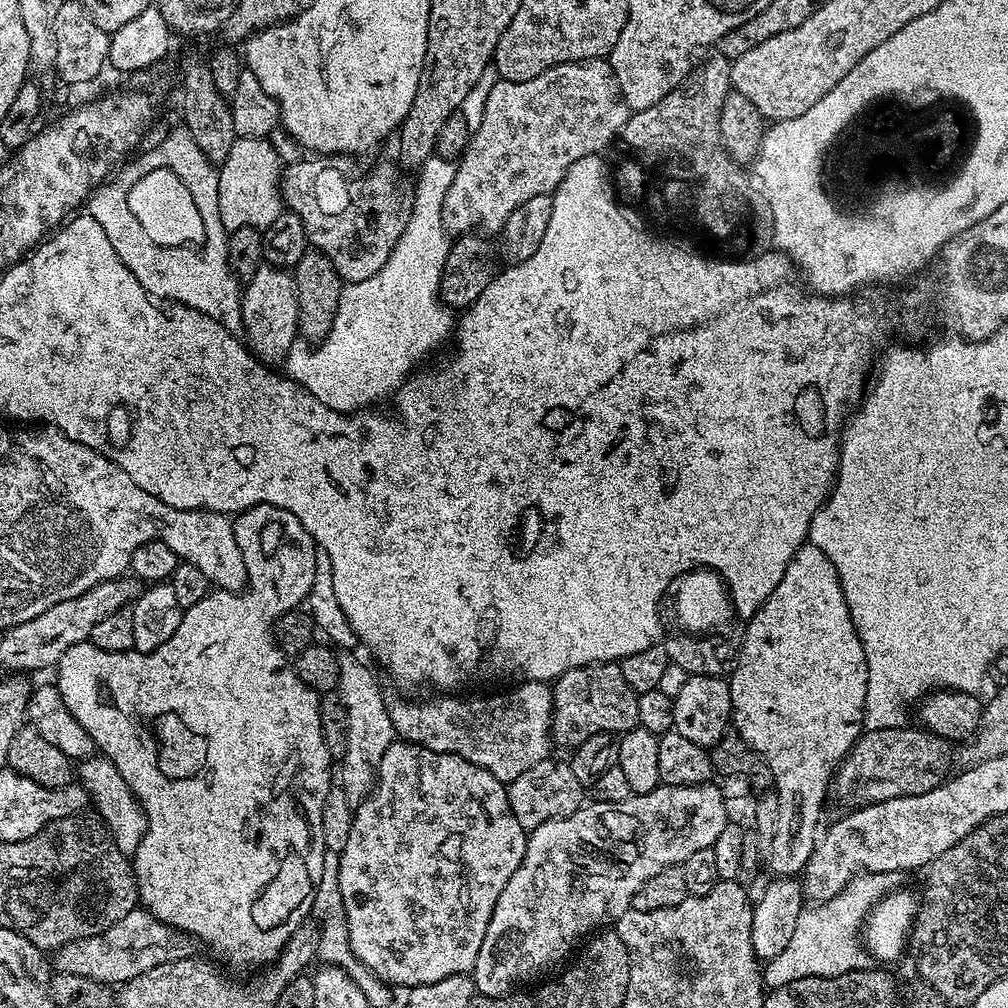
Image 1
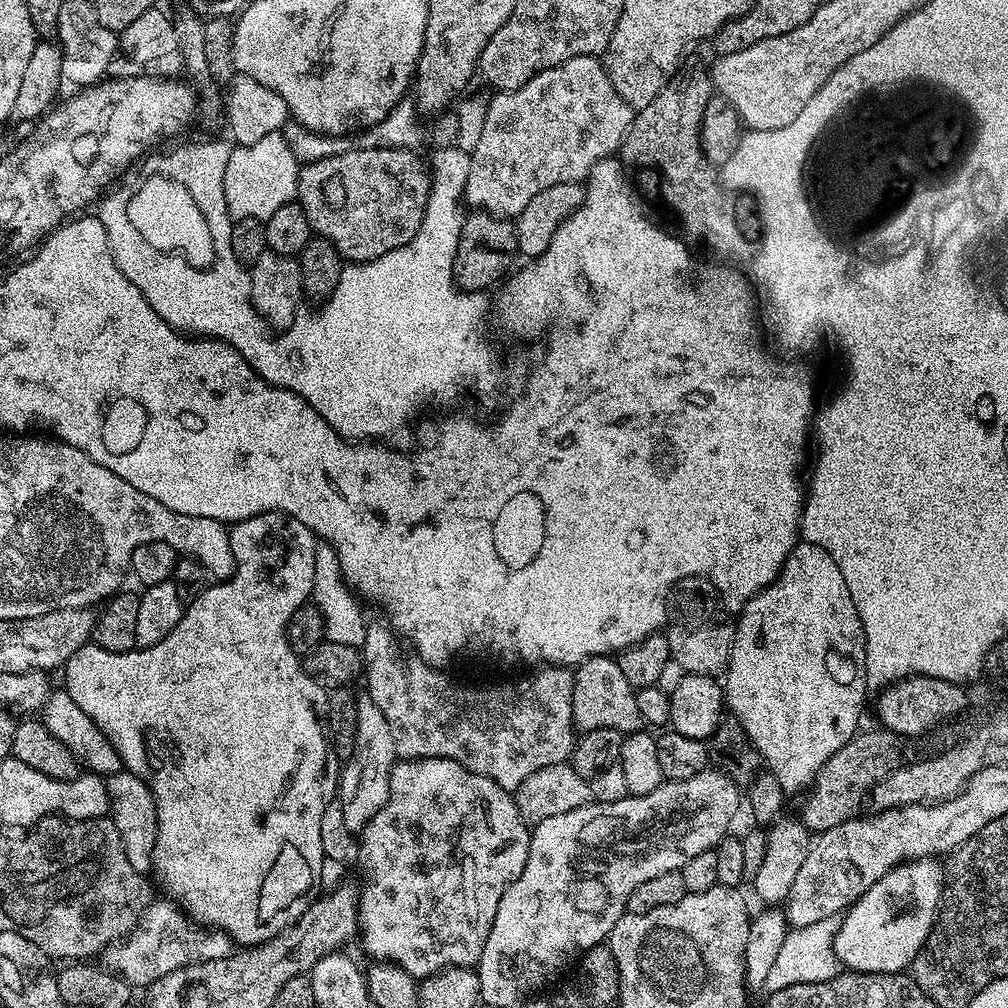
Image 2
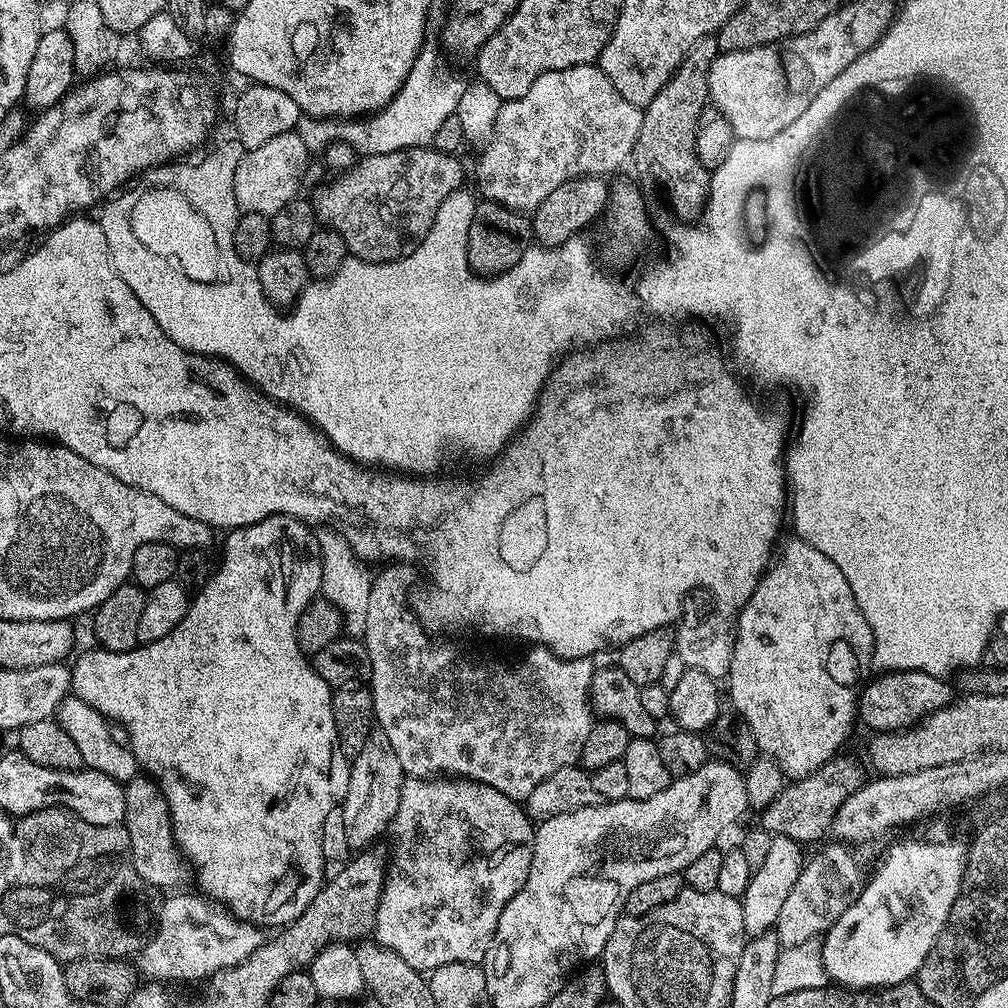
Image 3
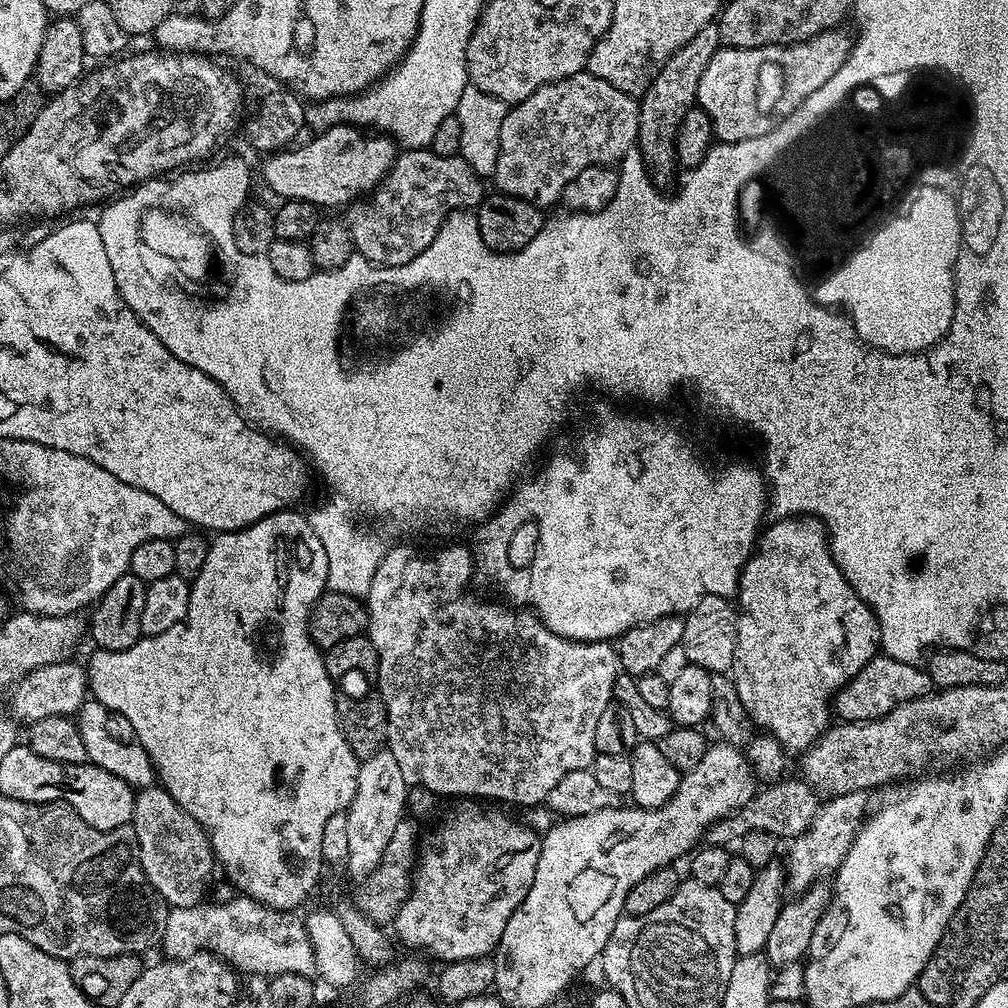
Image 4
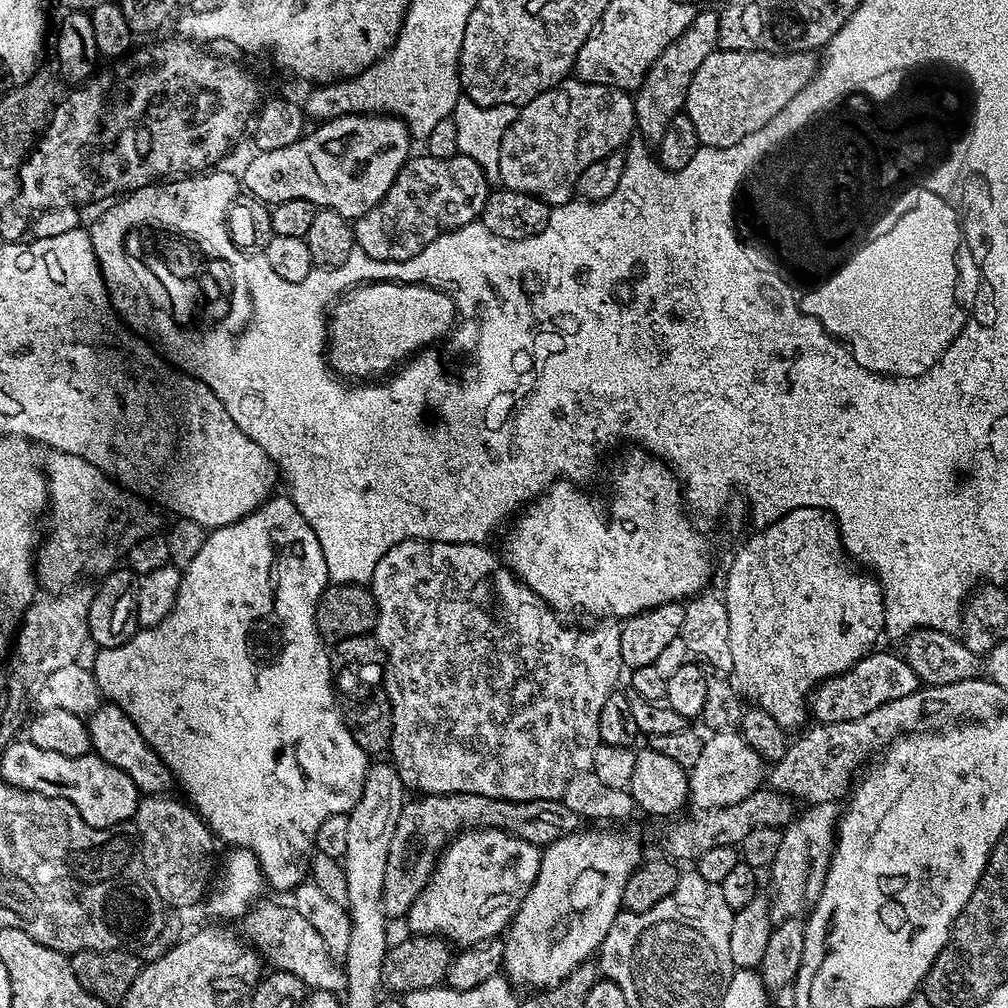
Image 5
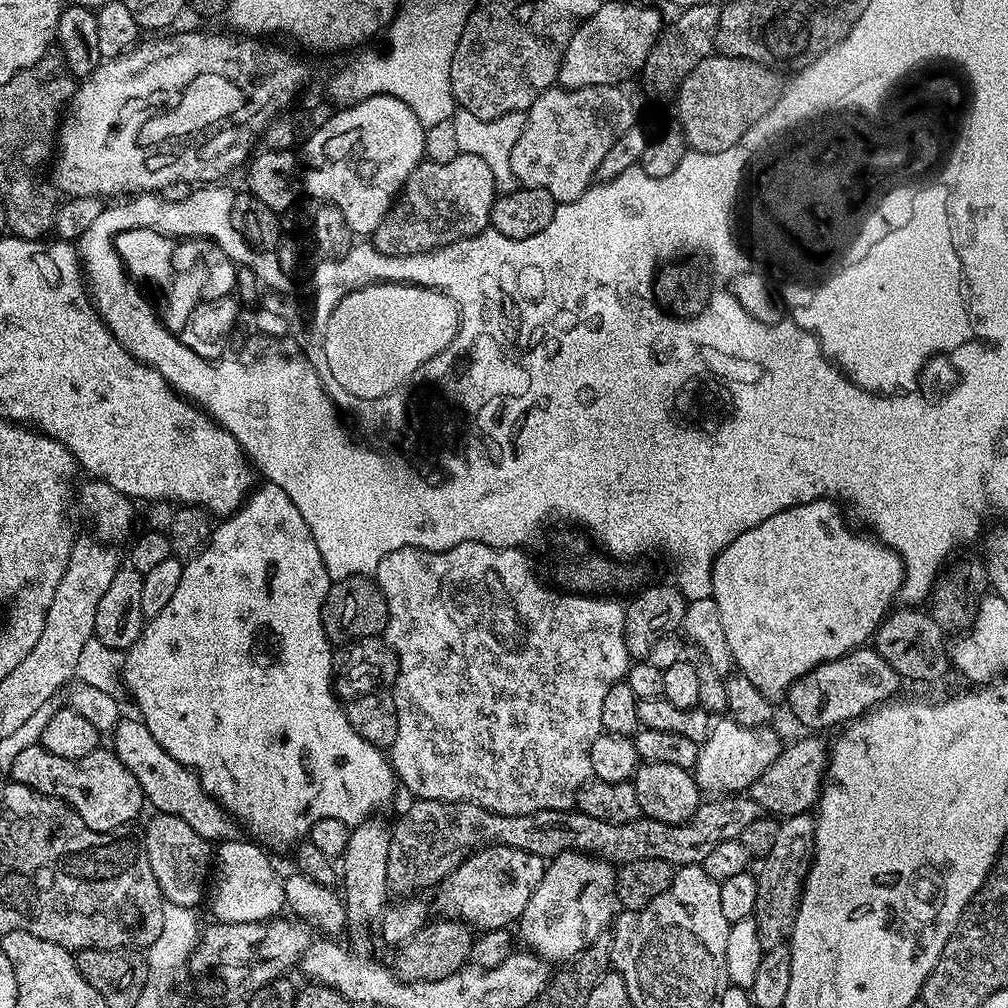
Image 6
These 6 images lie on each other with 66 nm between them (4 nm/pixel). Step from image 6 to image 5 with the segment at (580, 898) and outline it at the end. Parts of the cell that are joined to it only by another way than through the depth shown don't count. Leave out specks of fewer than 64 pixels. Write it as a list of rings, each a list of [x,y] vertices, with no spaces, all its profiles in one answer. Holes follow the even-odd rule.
[[[604,826],[601,832],[581,830],[558,838],[547,845],[540,854],[538,878],[526,894],[522,906],[506,929],[504,942],[503,975],[513,985],[524,990],[553,988],[566,978],[579,964],[587,964],[599,953],[600,943],[606,938],[606,930],[622,911],[622,890],[635,868],[640,867],[640,844],[628,832],[615,832],[615,827]]]

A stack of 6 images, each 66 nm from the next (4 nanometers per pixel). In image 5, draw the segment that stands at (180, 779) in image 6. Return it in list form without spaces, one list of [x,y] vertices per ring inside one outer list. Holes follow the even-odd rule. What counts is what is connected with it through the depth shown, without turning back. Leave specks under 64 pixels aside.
[[[106,702],[88,721],[88,733],[92,739],[92,752],[101,756],[110,766],[118,766],[122,774],[130,777],[130,782],[134,782],[136,789],[142,794],[149,796],[159,796],[169,791],[168,787],[174,784],[172,771],[158,758],[158,754],[142,738],[138,726],[134,726],[127,714],[122,711],[117,704]]]

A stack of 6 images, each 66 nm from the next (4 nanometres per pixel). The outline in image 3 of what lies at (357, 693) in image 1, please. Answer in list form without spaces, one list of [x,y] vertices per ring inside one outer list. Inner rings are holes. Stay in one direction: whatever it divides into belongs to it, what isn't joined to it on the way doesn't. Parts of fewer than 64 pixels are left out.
[[[374,730],[366,738],[362,750],[350,760],[350,786],[346,790],[344,803],[339,805],[342,823],[346,826],[346,842],[349,849],[364,850],[389,831],[392,815],[398,810],[400,787],[404,785],[406,774],[390,738],[379,730]]]

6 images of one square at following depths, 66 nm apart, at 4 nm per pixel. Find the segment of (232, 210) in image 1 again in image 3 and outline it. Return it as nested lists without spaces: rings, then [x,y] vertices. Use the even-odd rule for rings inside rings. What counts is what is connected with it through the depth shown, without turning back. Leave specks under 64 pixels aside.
[[[295,129],[270,138],[263,145],[247,149],[234,172],[234,192],[241,213],[262,213],[271,216],[297,197],[298,164],[307,148]]]

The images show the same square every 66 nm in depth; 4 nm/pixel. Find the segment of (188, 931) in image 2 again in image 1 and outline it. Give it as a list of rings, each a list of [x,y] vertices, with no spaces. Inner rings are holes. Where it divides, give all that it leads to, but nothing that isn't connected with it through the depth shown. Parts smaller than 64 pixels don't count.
[[[138,906],[130,910],[126,918],[114,922],[110,930],[102,930],[102,934],[55,949],[54,964],[66,974],[79,974],[82,978],[94,978],[103,984],[122,986],[128,980],[138,978],[138,974],[146,974],[146,970],[162,966],[162,962],[189,959],[196,947],[197,941],[187,932],[179,932],[177,928],[163,924],[158,916],[151,916],[147,908]]]

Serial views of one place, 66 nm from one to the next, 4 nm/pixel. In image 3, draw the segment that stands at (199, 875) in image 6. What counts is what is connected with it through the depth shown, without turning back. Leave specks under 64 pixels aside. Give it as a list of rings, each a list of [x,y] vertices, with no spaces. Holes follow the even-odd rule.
[[[137,774],[132,780],[124,784],[124,797],[126,798],[126,810],[122,827],[128,831],[130,838],[130,850],[132,851],[132,865],[138,874],[142,874],[144,881],[153,889],[172,888],[168,890],[180,890],[187,880],[190,880],[190,865],[179,846],[176,845],[176,839],[172,833],[172,815],[168,809],[166,798],[162,790],[156,784],[156,781],[147,774]]]

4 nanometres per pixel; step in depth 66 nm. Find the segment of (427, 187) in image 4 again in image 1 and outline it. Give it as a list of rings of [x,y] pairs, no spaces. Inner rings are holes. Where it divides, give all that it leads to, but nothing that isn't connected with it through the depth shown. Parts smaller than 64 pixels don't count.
[[[348,154],[308,159],[312,160],[301,158],[283,169],[280,177],[283,207],[298,214],[309,245],[330,258],[341,281],[353,284],[378,274],[402,238],[410,215],[410,200],[406,192],[404,196],[397,165],[380,164],[363,172]]]

